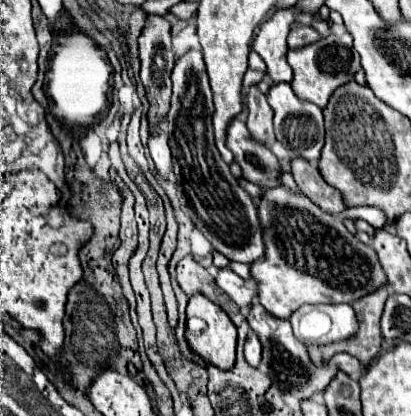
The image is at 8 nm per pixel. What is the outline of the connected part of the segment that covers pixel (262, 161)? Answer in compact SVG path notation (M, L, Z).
M233 118L233 122L229 124L227 146L233 152L235 162L241 166L245 180L255 182L259 186L277 184L277 176L281 172L277 156L251 138L241 118Z

